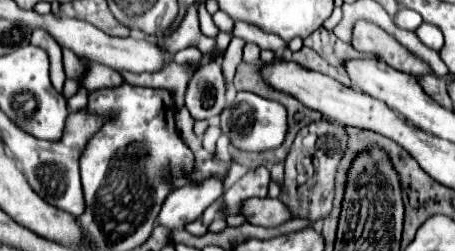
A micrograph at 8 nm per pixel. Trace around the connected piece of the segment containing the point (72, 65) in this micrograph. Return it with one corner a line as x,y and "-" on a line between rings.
63,48
63,64
65,64
67,78
77,78
77,80
81,80
81,76
83,76
85,68
79,64
79,60
77,60
77,56
75,56
75,52
73,52
73,50

